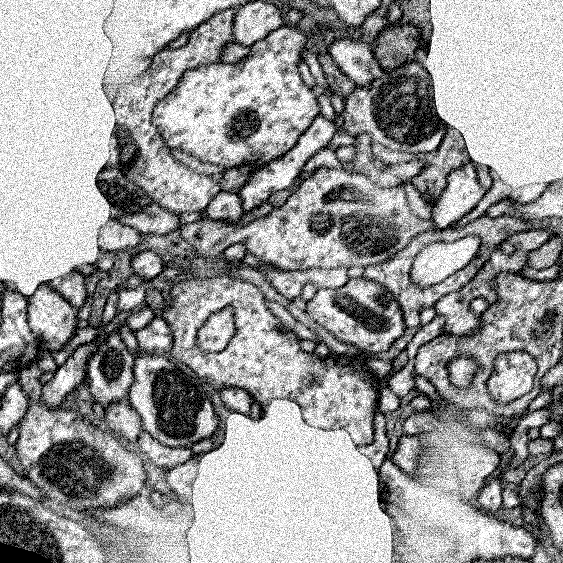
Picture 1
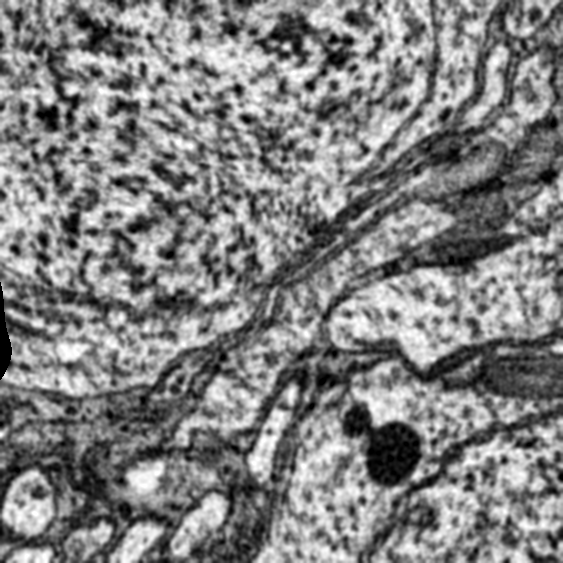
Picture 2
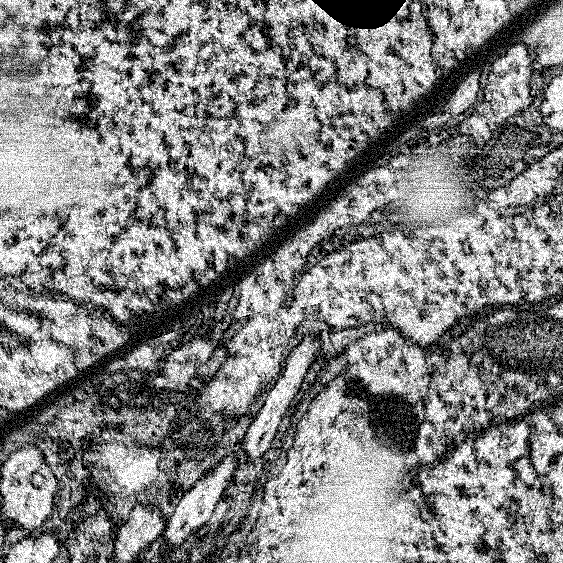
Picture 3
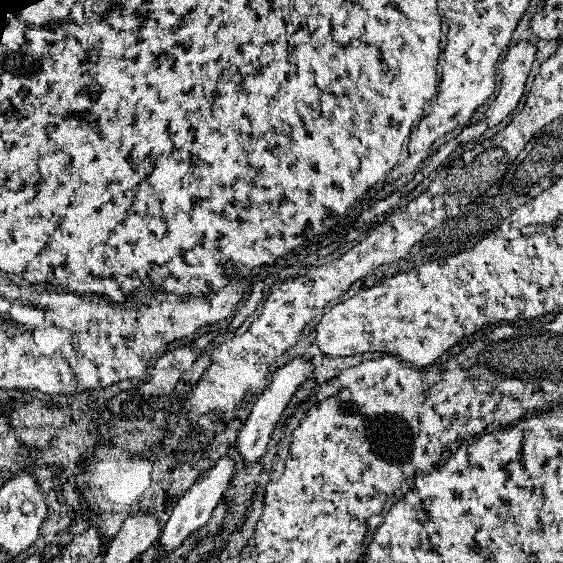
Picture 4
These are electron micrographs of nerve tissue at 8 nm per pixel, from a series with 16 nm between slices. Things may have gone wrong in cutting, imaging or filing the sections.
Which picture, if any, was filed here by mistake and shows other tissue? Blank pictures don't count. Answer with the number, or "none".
1

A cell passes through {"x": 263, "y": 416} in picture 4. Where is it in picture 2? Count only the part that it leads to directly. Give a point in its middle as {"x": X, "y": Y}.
{"x": 259, "y": 465}

